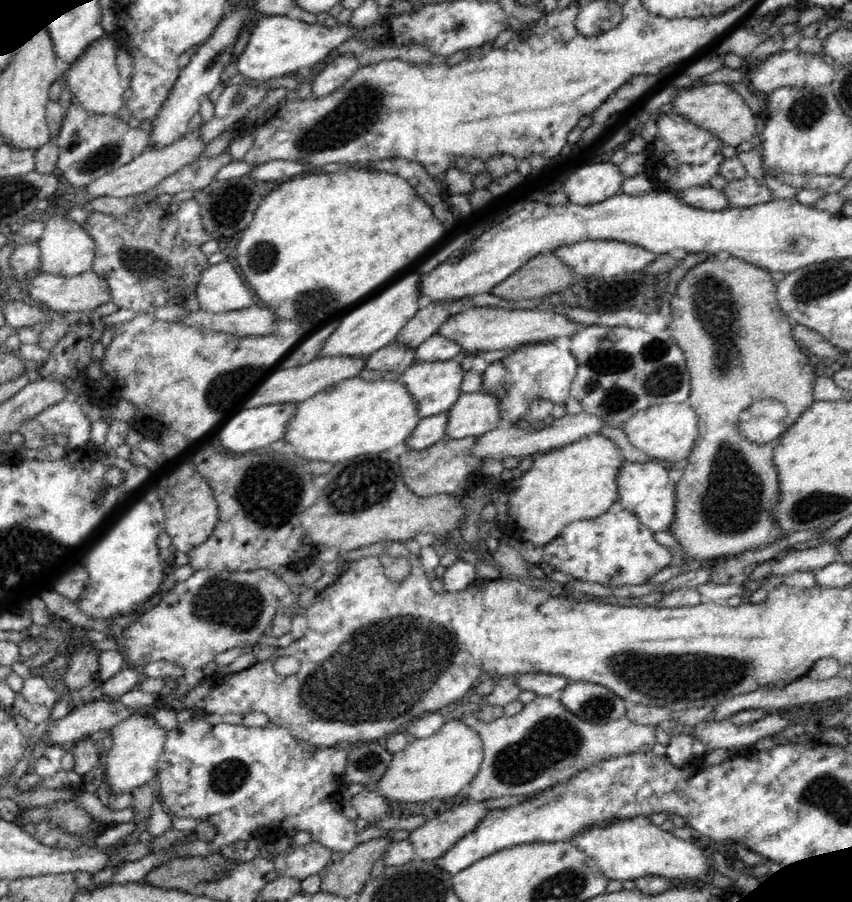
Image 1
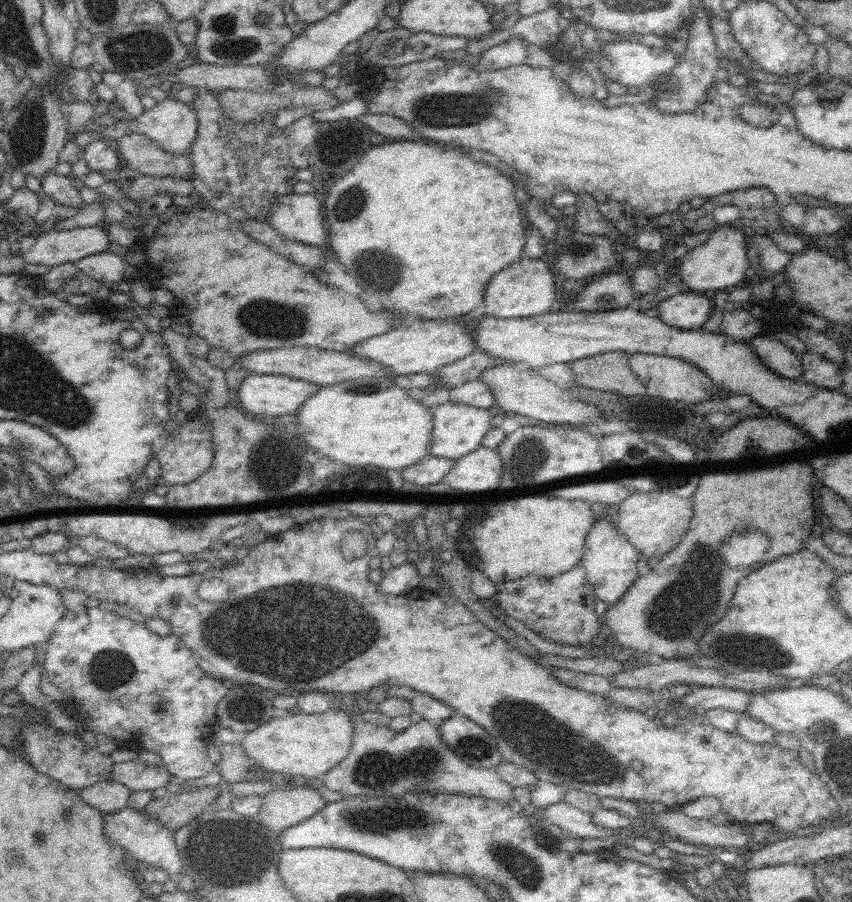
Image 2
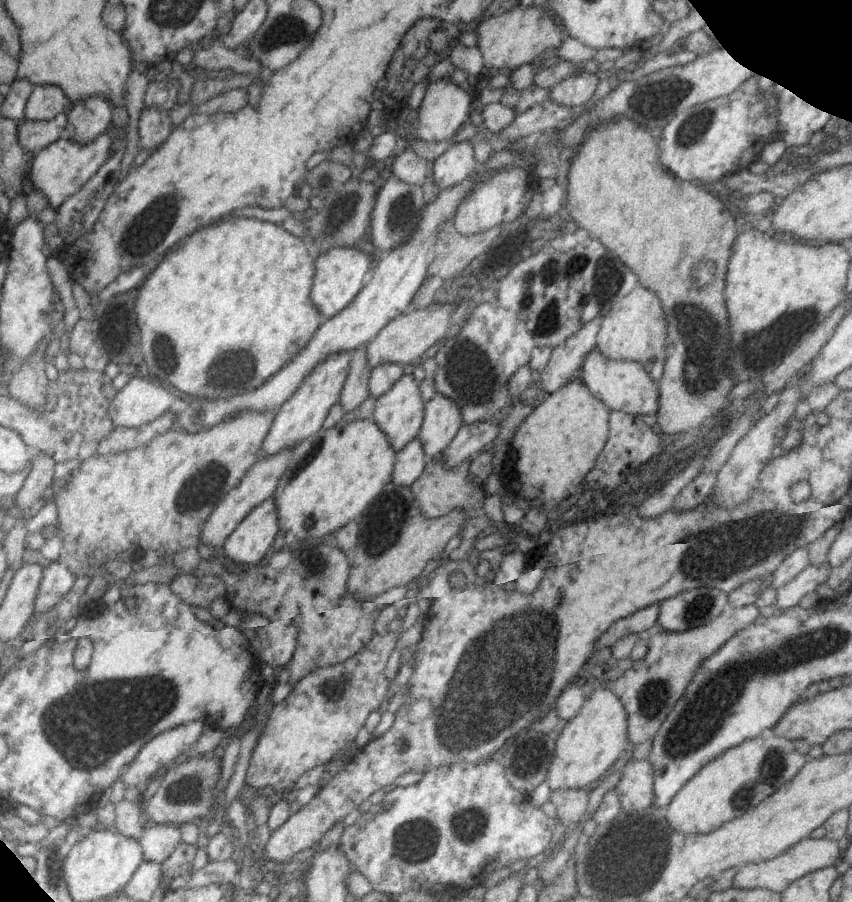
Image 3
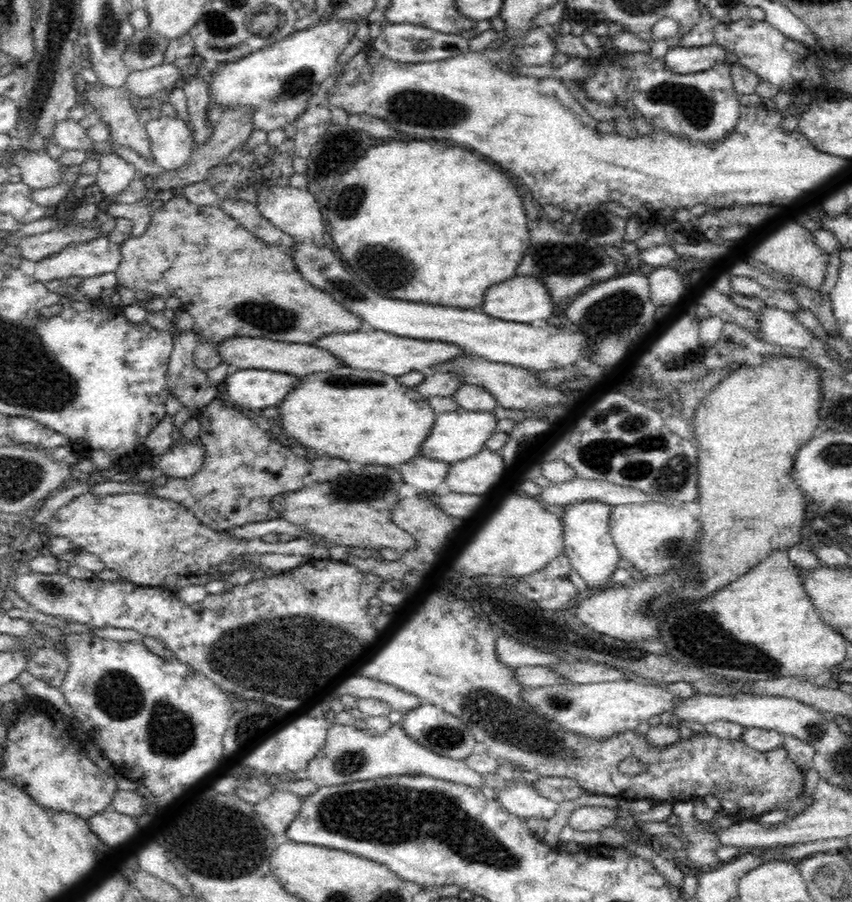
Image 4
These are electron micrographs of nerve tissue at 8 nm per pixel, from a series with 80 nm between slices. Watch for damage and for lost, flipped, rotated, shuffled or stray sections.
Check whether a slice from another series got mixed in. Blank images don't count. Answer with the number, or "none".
none

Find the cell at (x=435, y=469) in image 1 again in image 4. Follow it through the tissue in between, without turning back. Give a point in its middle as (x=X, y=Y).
(x=420, y=518)

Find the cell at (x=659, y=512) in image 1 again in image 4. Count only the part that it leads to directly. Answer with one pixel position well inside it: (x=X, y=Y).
(x=589, y=545)

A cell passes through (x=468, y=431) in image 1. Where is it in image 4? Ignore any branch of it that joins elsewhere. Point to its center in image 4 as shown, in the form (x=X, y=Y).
(x=476, y=477)

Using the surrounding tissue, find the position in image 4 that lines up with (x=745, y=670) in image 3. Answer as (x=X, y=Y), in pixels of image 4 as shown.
(x=438, y=818)

